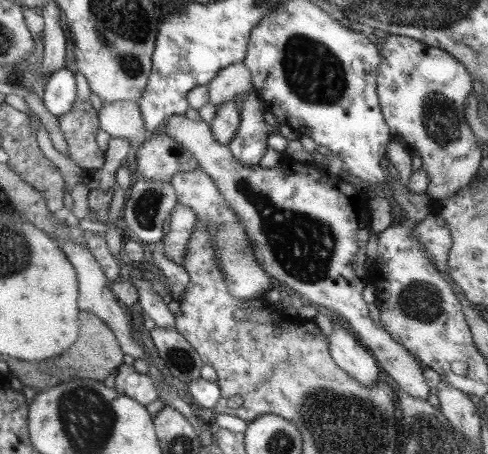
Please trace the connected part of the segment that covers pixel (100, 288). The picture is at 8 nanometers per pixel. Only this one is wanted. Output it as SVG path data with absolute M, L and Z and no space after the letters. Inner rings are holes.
M60 227L54 231L54 239L56 240L58 247L62 250L67 260L76 269L76 275L79 279L79 309L81 311L91 311L95 315L111 328L111 331L115 332L119 345L123 351L124 356L134 357L135 360L145 360L144 350L139 346L137 339L134 338L131 333L131 325L126 318L125 307L119 303L117 297L112 293L112 289L109 286L109 281L105 277L105 273L101 270L101 266L95 260L93 253L84 247L84 245L78 245L75 241L72 241L70 233L66 227Z

